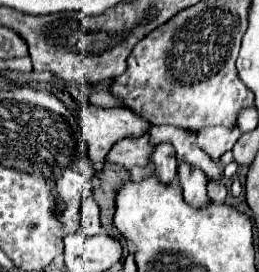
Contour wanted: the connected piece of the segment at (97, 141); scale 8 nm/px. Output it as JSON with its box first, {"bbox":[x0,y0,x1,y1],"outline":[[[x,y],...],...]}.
{"bbox":[77,105,149,171],"outline":[[[95,105],[80,106],[77,120],[81,125],[87,153],[97,163],[97,171],[103,169],[105,155],[119,139],[141,137],[149,129],[149,123],[127,107],[105,109]]]}

